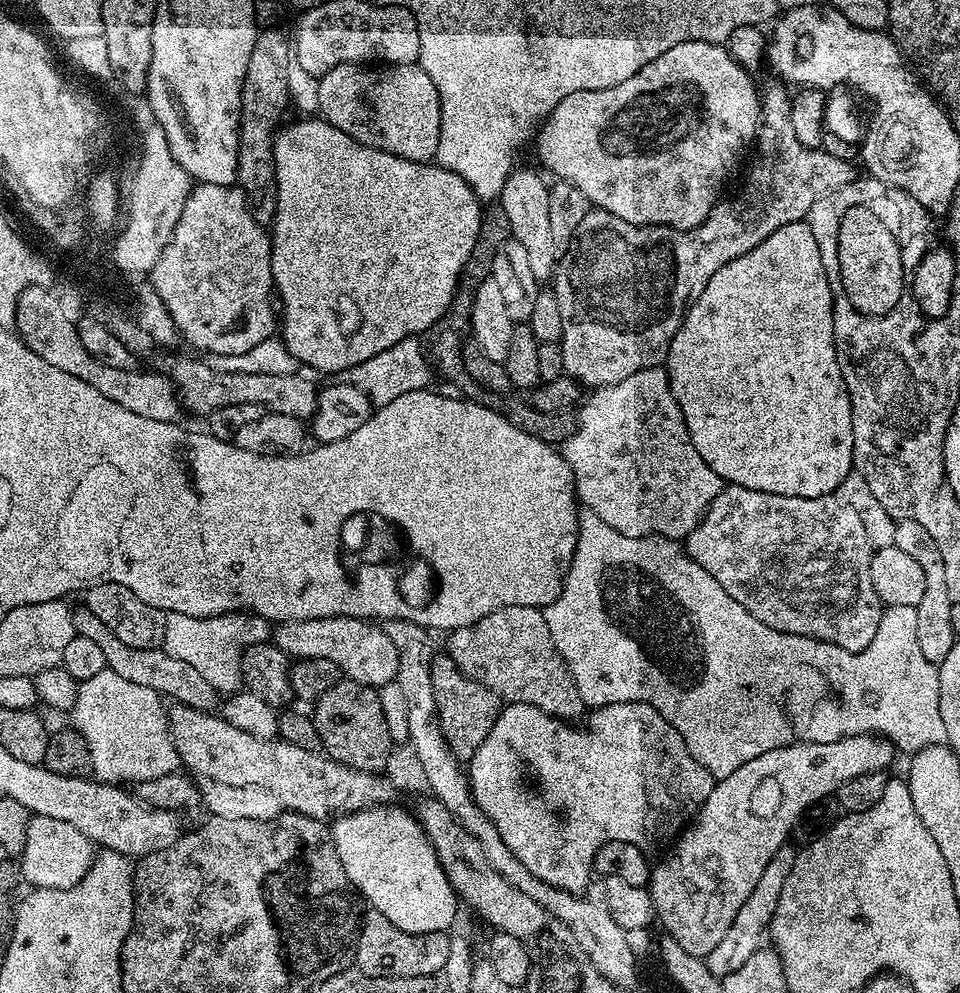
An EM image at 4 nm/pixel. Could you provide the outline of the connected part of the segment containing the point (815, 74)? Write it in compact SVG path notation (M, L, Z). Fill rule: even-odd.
M802 2L796 8L787 9L783 15L775 21L776 41L767 45L766 60L776 67L777 74L781 76L777 77L785 85L796 84L821 90L839 89L847 86L850 77L856 76L856 72L868 64L868 48L860 44L860 40L864 40L864 36L860 36L860 29L835 8L815 8L808 2Z

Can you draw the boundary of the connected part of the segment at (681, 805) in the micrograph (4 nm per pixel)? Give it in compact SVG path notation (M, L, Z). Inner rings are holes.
M640 700L626 701L591 709L587 714L588 726L585 732L578 732L572 728L574 726L563 720L557 720L555 716L548 716L533 704L508 704L501 707L490 734L486 734L482 746L478 746L474 758L466 764L471 797L488 816L490 822L497 827L502 841L517 856L519 862L522 862L526 870L532 872L542 882L552 884L556 888L560 885L560 880L564 880L564 867L572 864L572 868L580 868L580 864L589 864L588 856L595 858L597 850L606 842L611 840L630 842L639 848L651 850L659 844L666 843L668 839L671 841L695 817L706 802L706 798L710 798L710 790L714 783L711 774L693 758L686 742L682 742L682 734L678 734L678 730L670 722L666 722L662 714L654 710L654 706L643 704Z

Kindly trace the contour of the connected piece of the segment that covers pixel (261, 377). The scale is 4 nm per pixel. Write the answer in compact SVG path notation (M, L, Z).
M180 364L175 376L180 380L175 384L183 407L191 412L200 408L200 418L211 412L220 412L223 408L244 408L247 404L257 404L257 409L274 414L290 414L290 418L301 422L316 414L317 385L312 385L304 376L295 371L286 374L244 374L222 373L217 370L212 376L208 372L196 372L192 376L192 364Z

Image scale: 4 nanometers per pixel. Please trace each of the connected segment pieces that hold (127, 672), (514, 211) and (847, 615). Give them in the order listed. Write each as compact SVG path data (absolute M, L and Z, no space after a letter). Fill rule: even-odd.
M80 606L80 609L73 611L70 616L70 623L75 635L90 638L98 650L102 650L102 658L105 665L114 674L121 678L126 678L126 682L135 682L138 686L146 686L150 690L160 693L161 697L172 699L176 704L184 704L187 708L193 708L199 712L212 712L215 709L218 693L211 688L206 679L202 678L193 666L188 666L186 662L172 658L160 648L135 648L126 646L103 624L87 606Z
M519 170L509 172L498 197L498 208L509 222L511 239L522 242L534 278L537 282L544 282L553 279L558 258L550 246L549 185L544 184L543 178L539 176L541 173L536 172L519 172Z
M735 486L721 487L719 494L708 503L704 514L694 526L694 530L686 537L686 551L689 559L698 562L702 570L706 570L734 598L734 602L742 605L747 612L754 614L758 622L770 626L779 632L789 632L795 636L809 636L815 640L824 640L834 646L842 646L847 652L861 652L874 642L874 634L878 634L878 622L882 605L878 594L874 590L874 582L870 582L870 562L874 551L867 540L865 527L858 518L858 514L835 495L819 496L818 498L798 498L797 496L783 496L782 494L766 494L762 490L750 490Z

